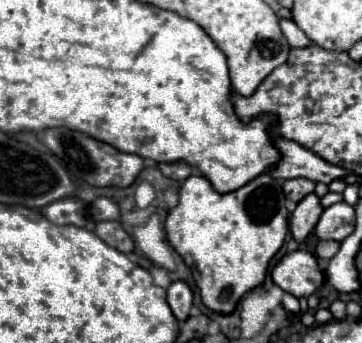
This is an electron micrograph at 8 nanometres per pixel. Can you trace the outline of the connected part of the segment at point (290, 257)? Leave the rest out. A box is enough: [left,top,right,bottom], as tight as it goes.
[270,250,324,298]

